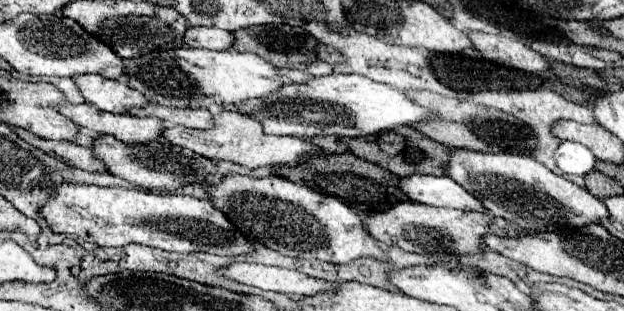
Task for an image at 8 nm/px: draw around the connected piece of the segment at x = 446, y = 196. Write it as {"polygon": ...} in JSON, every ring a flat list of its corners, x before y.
{"polygon":[[405,175,403,179,399,179,399,189,417,203,433,207,453,207,461,211,485,211,471,193,467,193,447,175]]}

